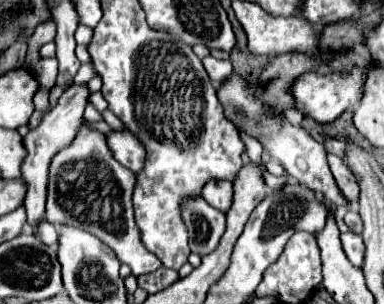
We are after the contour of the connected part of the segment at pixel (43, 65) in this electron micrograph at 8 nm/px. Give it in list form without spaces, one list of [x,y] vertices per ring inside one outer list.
[[[40,58],[39,63],[33,67],[33,75],[41,83],[41,87],[51,89],[55,87],[58,76],[58,61],[54,58]]]

